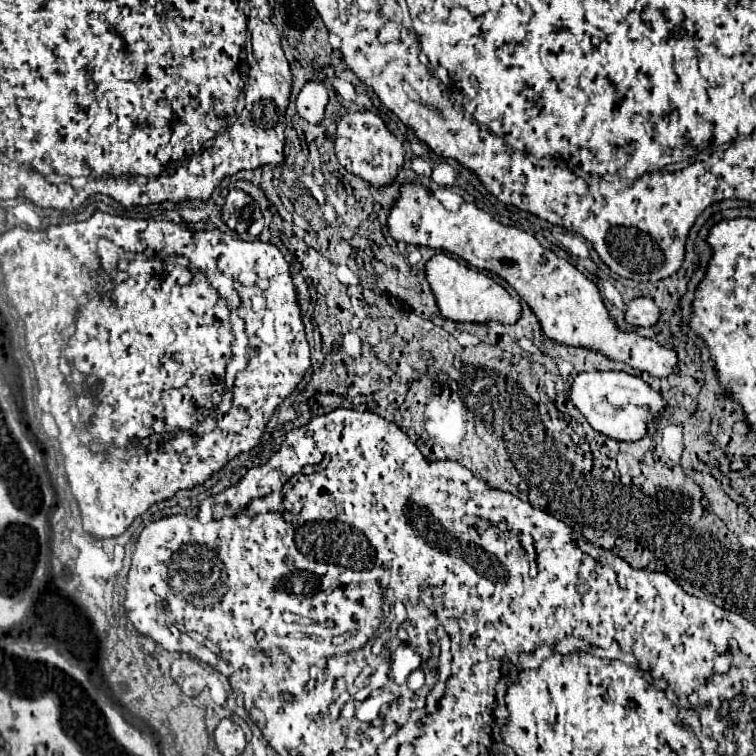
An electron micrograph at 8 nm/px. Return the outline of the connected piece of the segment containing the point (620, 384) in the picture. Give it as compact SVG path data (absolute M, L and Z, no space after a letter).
M583 371L575 375L569 389L569 399L595 431L619 441L641 439L647 431L647 423L661 415L665 407L665 399L657 391L653 391L639 377L621 371Z

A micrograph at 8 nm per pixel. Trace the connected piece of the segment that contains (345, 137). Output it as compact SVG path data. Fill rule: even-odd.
M355 111L347 113L337 125L337 139L335 139L335 153L339 163L353 175L359 175L369 185L381 189L395 181L397 173L405 161L405 147L403 143L391 135L385 123L371 111Z

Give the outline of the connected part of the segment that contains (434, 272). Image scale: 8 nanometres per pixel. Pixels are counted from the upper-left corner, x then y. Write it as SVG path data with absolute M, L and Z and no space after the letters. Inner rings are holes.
M445 253L433 255L425 263L425 279L433 291L439 313L445 319L459 321L459 323L479 323L479 325L485 325L489 321L513 325L521 317L519 301L513 299L499 283L495 283L491 275L487 275L485 271L473 269Z

